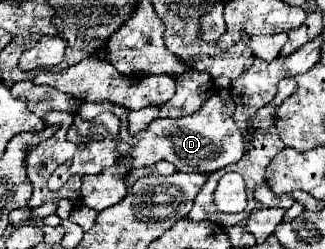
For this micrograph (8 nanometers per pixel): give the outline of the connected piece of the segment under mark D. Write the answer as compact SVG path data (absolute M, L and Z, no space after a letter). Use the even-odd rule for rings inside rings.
M221 88L219 94L215 92L195 114L187 116L187 118L163 118L163 120L155 120L151 122L151 126L147 130L143 130L143 134L139 134L139 138L131 138L127 134L127 110L119 108L119 106L109 106L109 104L97 104L97 102L85 102L79 110L79 114L83 118L95 118L97 114L109 110L113 114L117 114L121 118L121 130L119 130L119 152L121 158L119 162L123 162L129 168L139 168L139 166L147 166L159 160L167 160L173 162L177 166L179 172L205 172L211 174L215 170L225 168L227 164L235 164L237 160L241 160L241 156L247 150L247 142L241 134L241 130L237 128L235 120L233 120L233 110L235 104L231 102L231 94L227 88ZM131 152L131 158L125 158L125 154Z

